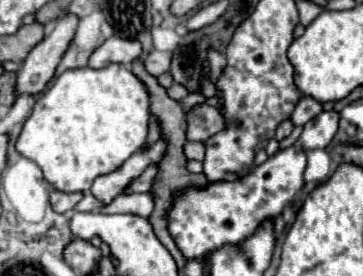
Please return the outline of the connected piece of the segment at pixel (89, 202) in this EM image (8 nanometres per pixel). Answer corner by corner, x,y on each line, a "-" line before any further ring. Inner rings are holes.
85,193
85,197
79,201
79,205
75,205
75,211
99,211
105,203
97,201
91,193

